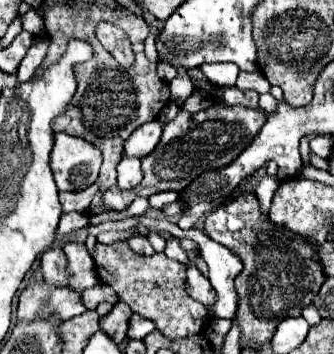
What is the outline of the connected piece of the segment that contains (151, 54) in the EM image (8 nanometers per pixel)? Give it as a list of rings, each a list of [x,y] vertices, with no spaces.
[[[151,28],[150,34],[144,42],[145,55],[147,56],[147,58],[149,58],[149,60],[153,62],[157,62],[159,60],[158,53],[155,46],[156,35],[157,35],[157,31]]]

